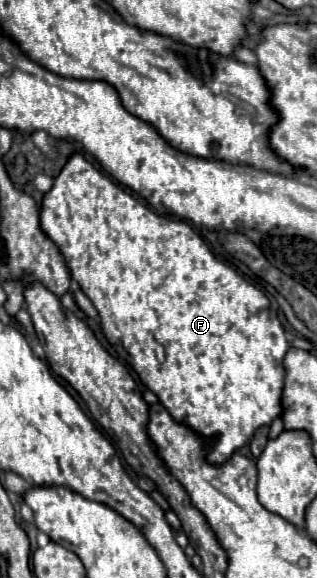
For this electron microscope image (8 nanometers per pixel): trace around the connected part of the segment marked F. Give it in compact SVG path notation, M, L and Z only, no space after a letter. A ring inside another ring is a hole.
M73 153L67 159L61 173L57 177L53 177L53 187L43 195L39 225L41 225L41 231L61 249L61 253L65 257L65 263L71 271L71 277L79 283L83 293L95 305L95 309L101 317L103 333L105 333L107 341L113 345L113 349L117 351L117 355L127 365L137 369L137 375L143 381L143 385L159 397L161 405L171 413L171 417L175 421L189 425L193 431L201 433L207 439L211 439L211 437L215 439L213 451L207 457L211 463L223 463L227 457L233 455L233 451L237 451L239 447L249 443L249 439L253 437L253 433L259 427L269 425L275 417L281 415L281 403L279 401L281 401L283 377L285 377L283 357L289 349L289 343L285 339L285 331L281 327L277 311L271 307L271 301L267 299L267 295L258 286L247 283L243 275L231 265L214 257L208 243L196 231L193 231L185 221L175 221L175 219L153 213L147 205L139 203L131 193L127 193L121 185L117 185L109 175L97 171L79 153Z

